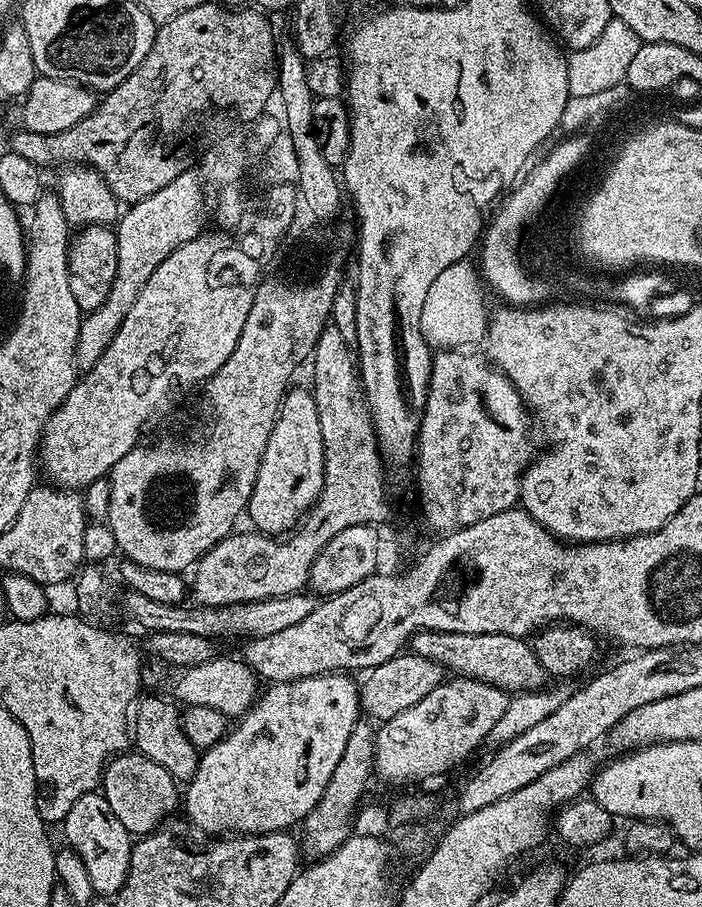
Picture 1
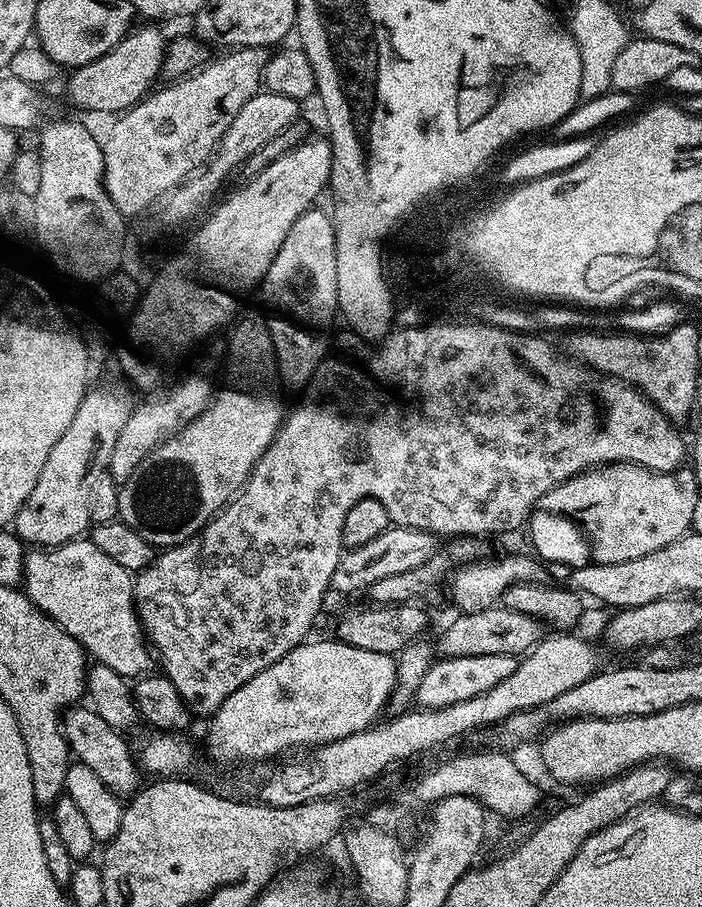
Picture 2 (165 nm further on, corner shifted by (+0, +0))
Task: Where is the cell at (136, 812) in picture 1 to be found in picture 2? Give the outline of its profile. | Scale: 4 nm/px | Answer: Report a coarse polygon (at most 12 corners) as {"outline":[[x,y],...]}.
{"outline":[[91,707],[67,713],[71,755],[128,798],[142,768],[121,733]]}

